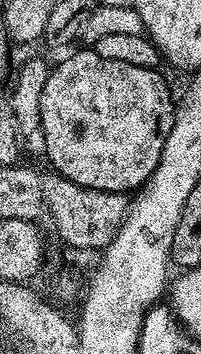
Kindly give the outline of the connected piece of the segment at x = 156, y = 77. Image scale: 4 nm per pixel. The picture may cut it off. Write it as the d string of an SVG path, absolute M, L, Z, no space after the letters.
M81 49L85 50L54 65L47 76L47 84L43 84L39 134L45 137L45 154L56 173L85 190L106 190L112 194L136 192L159 164L163 144L171 132L175 94L173 98L160 69L103 60L96 49Z

